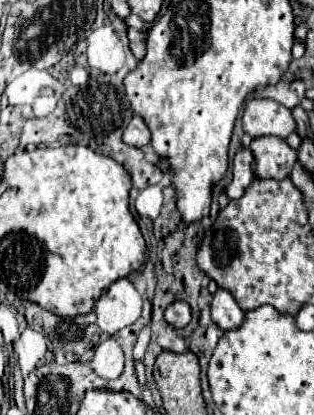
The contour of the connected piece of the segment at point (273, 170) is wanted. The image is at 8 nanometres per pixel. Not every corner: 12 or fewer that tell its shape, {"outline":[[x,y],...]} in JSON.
{"outline":[[278,136],[254,138],[260,178],[286,178],[298,150]]}

